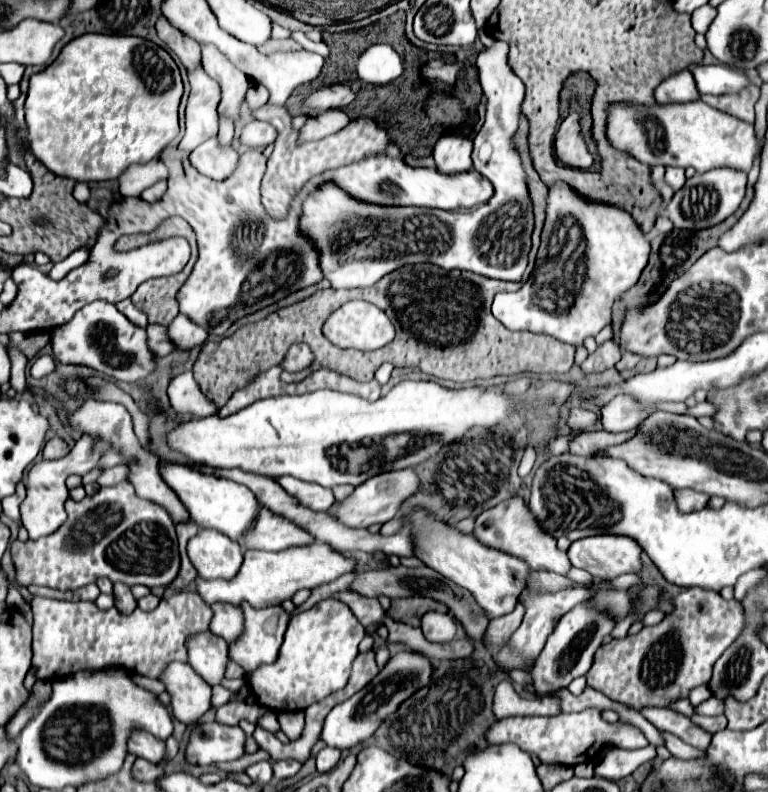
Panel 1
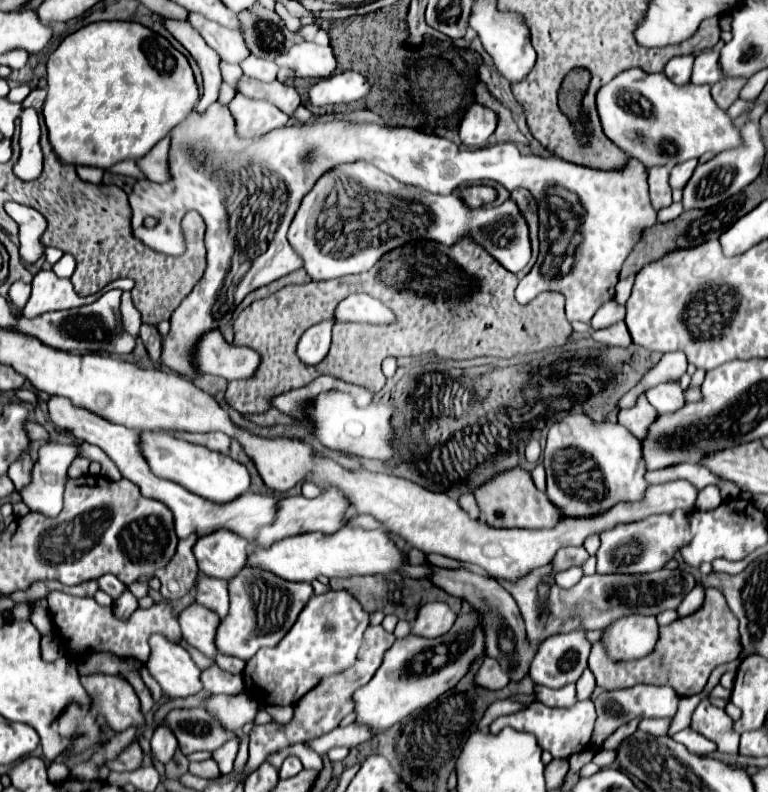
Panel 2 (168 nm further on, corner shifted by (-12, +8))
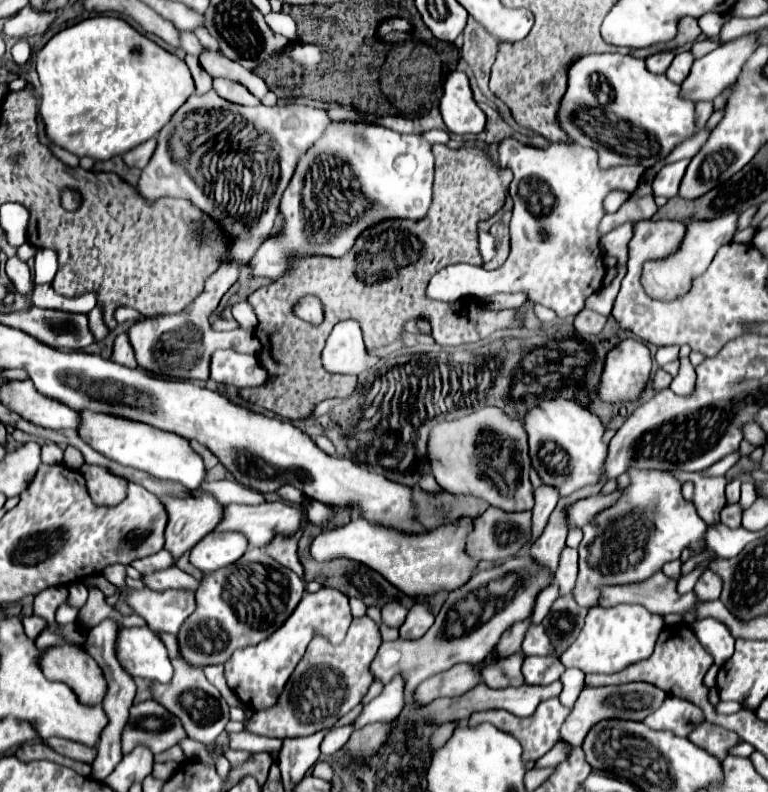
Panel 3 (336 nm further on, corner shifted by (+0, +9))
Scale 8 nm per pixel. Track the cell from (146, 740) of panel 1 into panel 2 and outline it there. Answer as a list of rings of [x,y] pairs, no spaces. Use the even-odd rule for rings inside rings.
[[[87,674],[79,676],[79,680],[91,696],[97,712],[115,732],[123,732],[129,726],[143,726],[145,720],[139,712],[139,698],[125,678],[109,674]]]

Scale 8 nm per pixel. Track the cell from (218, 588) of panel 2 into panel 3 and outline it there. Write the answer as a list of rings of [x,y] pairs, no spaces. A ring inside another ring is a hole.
[[[169,567],[163,569],[159,573],[153,573],[151,577],[145,577],[147,587],[155,589],[155,591],[167,591],[167,589],[189,589],[189,591],[197,591],[201,581],[197,581],[195,577],[187,575],[185,571],[177,569],[177,567]]]

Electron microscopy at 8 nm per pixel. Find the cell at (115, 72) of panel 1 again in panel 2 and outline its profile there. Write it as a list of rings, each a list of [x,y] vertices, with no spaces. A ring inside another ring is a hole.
[[[93,22],[93,24],[79,28],[77,32],[69,34],[57,46],[57,50],[53,50],[49,54],[47,82],[49,82],[49,86],[47,86],[47,100],[43,106],[43,116],[45,116],[45,124],[49,128],[49,142],[53,146],[53,150],[59,154],[59,158],[63,158],[63,162],[71,162],[75,166],[79,166],[79,164],[97,166],[103,170],[107,170],[109,166],[113,166],[121,160],[139,160],[141,156],[145,156],[161,138],[165,138],[179,122],[183,122],[187,118],[187,114],[195,108],[195,104],[199,100],[199,86],[195,82],[195,76],[193,76],[193,70],[191,70],[187,58],[179,50],[175,50],[169,44],[169,40],[165,40],[157,32],[145,28],[143,24],[135,24],[135,22]]]

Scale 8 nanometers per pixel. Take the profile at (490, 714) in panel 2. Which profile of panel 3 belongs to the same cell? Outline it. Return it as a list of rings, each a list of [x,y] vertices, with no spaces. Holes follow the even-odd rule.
[[[445,723],[445,725],[441,725],[431,736],[429,745],[431,745],[433,749],[443,747],[443,745],[449,741],[449,737],[453,735],[453,729],[455,729],[455,727],[459,727],[459,723]]]

